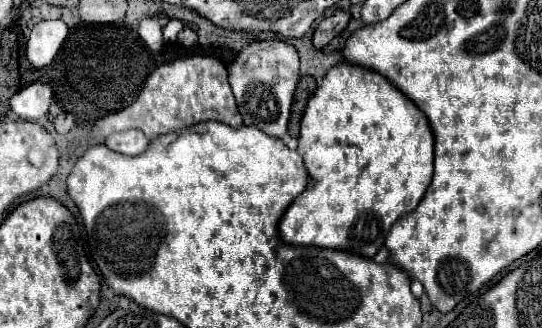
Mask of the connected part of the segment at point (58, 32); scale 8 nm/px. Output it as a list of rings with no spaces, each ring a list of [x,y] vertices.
[[[62,19],[40,21],[32,27],[26,41],[26,59],[32,67],[46,67],[52,63],[68,35],[68,27]]]

